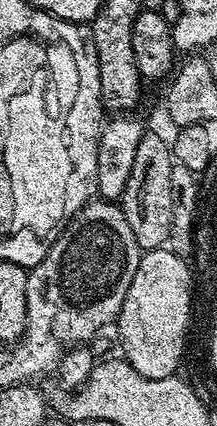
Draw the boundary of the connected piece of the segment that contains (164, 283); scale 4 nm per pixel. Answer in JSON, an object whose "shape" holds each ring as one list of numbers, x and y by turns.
{"shape":[[167,247,144,250,139,267,135,267,135,279,131,279,131,287,127,287,127,299,123,299,123,307,115,322,117,337,121,340,120,356,135,367,139,375,147,375,147,379,174,376,185,357,185,336,189,333,189,316,193,313,193,273,189,264,186,258,175,255]]}

